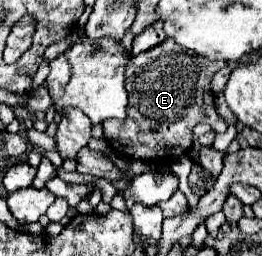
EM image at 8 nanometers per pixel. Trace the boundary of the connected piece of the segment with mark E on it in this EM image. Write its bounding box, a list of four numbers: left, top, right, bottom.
[103,39,227,163]

